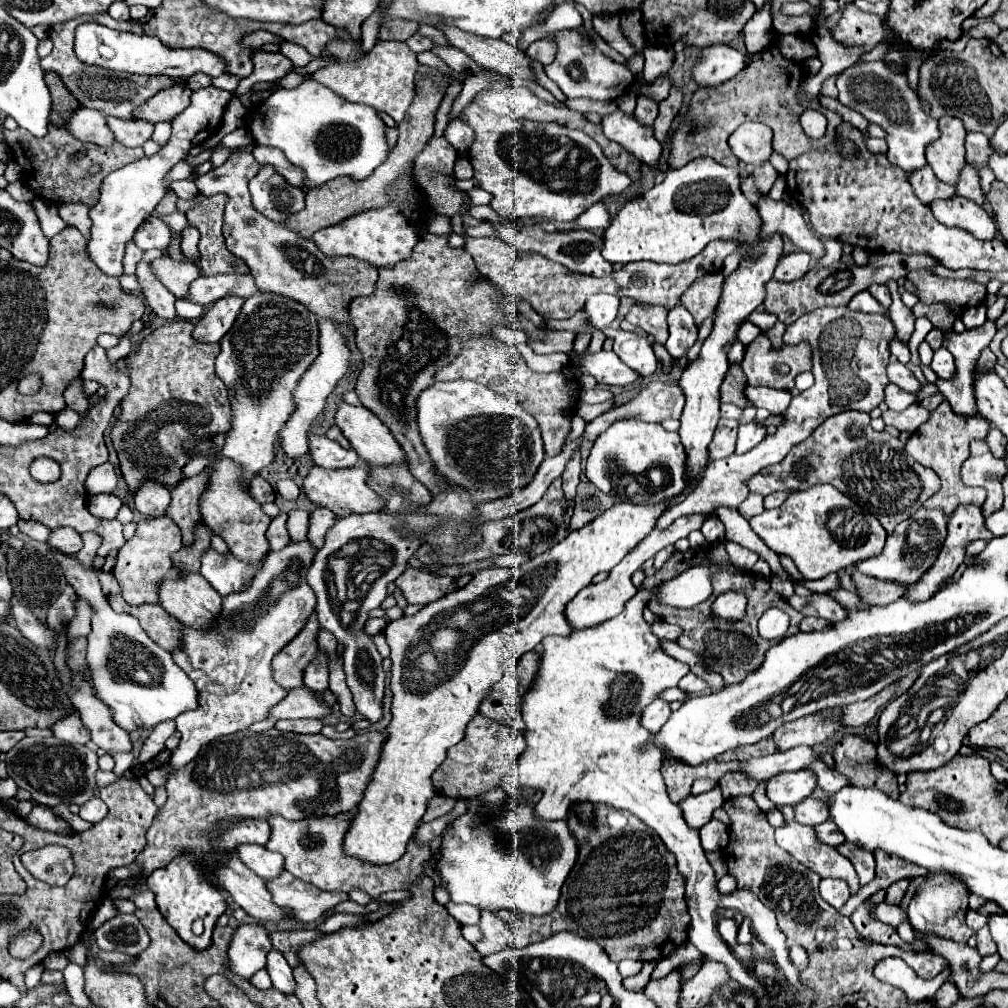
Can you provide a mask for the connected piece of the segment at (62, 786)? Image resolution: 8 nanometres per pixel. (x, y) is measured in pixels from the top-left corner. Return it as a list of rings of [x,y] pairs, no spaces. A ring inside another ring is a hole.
[[[22,738],[14,748],[6,752],[6,772],[18,788],[28,790],[34,800],[46,806],[56,804],[84,804],[96,794],[94,774],[98,770],[96,752],[82,744],[66,744],[58,738]]]

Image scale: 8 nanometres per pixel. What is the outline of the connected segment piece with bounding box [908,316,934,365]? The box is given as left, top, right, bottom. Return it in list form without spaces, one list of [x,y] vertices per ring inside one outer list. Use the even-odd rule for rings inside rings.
[[[924,316],[915,321],[915,329],[910,338],[910,342],[908,342],[908,347],[911,353],[910,361],[914,365],[919,365],[920,362],[917,352],[918,344],[926,338],[926,334],[928,334],[932,328],[934,328],[934,324],[932,324],[928,318],[924,318]]]

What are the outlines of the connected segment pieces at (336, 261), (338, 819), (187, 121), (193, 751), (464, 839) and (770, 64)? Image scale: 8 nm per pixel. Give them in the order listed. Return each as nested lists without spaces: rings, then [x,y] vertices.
[[[232,150],[230,158],[220,168],[210,170],[194,180],[200,194],[228,194],[228,204],[224,212],[226,246],[248,264],[260,292],[292,298],[306,306],[306,310],[310,310],[318,318],[328,318],[354,328],[350,322],[348,304],[354,298],[370,296],[376,290],[378,272],[354,258],[328,258],[318,250],[314,240],[302,240],[298,234],[262,216],[252,206],[248,192],[248,182],[258,174],[258,168],[260,164],[254,160],[252,152]]]
[[[340,812],[336,816],[310,816],[302,820],[286,820],[278,814],[266,818],[272,828],[268,850],[280,852],[286,858],[286,870],[296,878],[314,884],[322,890],[342,890],[350,892],[352,888],[362,888],[372,898],[378,898],[382,892],[390,890],[408,890],[420,876],[424,876],[424,864],[430,858],[430,848],[426,844],[412,840],[406,846],[406,854],[392,864],[372,864],[344,852],[344,836],[350,828],[354,812]]]
[[[202,88],[192,92],[190,104],[186,110],[182,110],[172,120],[172,134],[166,146],[150,158],[142,158],[134,164],[128,164],[120,170],[110,172],[102,180],[100,188],[100,200],[94,208],[90,208],[92,218],[92,238],[88,242],[88,252],[94,260],[94,264],[108,276],[120,276],[122,274],[122,258],[124,258],[124,246],[134,236],[136,228],[150,216],[150,212],[156,208],[156,204],[162,200],[166,186],[164,176],[168,170],[184,160],[184,156],[198,144],[202,144],[218,126],[222,120],[222,112],[226,108],[228,96],[218,96],[218,88]]]
[[[292,540],[282,550],[268,554],[250,590],[224,598],[222,616],[214,632],[206,634],[186,628],[182,652],[174,652],[174,662],[196,684],[200,704],[196,710],[176,718],[182,734],[178,748],[172,750],[176,770],[194,760],[200,748],[216,736],[246,730],[254,722],[268,718],[270,710],[288,696],[288,690],[272,678],[272,658],[298,634],[316,608],[314,590],[306,582],[314,554],[316,548],[310,540]]]
[[[524,798],[524,804],[516,810],[504,810],[504,812],[492,812],[488,816],[480,816],[476,812],[466,812],[464,816],[460,816],[458,820],[454,820],[450,824],[450,830],[444,834],[444,840],[442,840],[442,846],[440,846],[440,860],[438,860],[438,872],[440,872],[440,878],[442,882],[446,884],[448,892],[450,892],[450,898],[458,904],[470,904],[470,906],[476,906],[480,910],[490,910],[490,912],[498,912],[502,908],[506,910],[520,910],[524,914],[534,914],[534,916],[540,916],[540,914],[546,914],[546,912],[552,912],[554,910],[554,904],[558,902],[560,898],[560,888],[570,872],[570,868],[574,866],[574,860],[576,860],[576,854],[578,854],[578,848],[574,844],[574,836],[570,836],[570,830],[566,828],[566,822],[540,822],[536,820],[534,812],[532,812],[534,804],[528,804],[526,798]]]
[[[774,44],[762,52],[748,54],[748,66],[730,82],[720,84],[718,88],[698,88],[690,100],[690,108],[680,120],[680,126],[672,134],[672,152],[668,158],[670,168],[682,168],[694,158],[712,158],[722,166],[738,166],[736,156],[728,146],[728,136],[744,122],[762,122],[774,130],[774,152],[782,154],[788,162],[800,156],[802,152],[824,148],[828,144],[836,144],[834,128],[836,124],[828,124],[828,132],[820,140],[812,140],[800,128],[800,108],[808,102],[816,102],[816,98],[800,94],[800,90],[790,90],[794,82],[794,72],[798,68],[796,62],[788,60],[780,48]]]

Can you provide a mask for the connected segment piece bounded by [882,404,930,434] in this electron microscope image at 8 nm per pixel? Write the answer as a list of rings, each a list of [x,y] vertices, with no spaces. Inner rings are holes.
[[[912,404],[906,412],[890,412],[890,410],[886,410],[882,414],[882,418],[884,418],[884,422],[888,426],[894,426],[900,432],[910,432],[910,434],[916,432],[918,426],[928,420],[928,416],[930,416],[930,412],[926,408],[922,408],[920,404]]]

